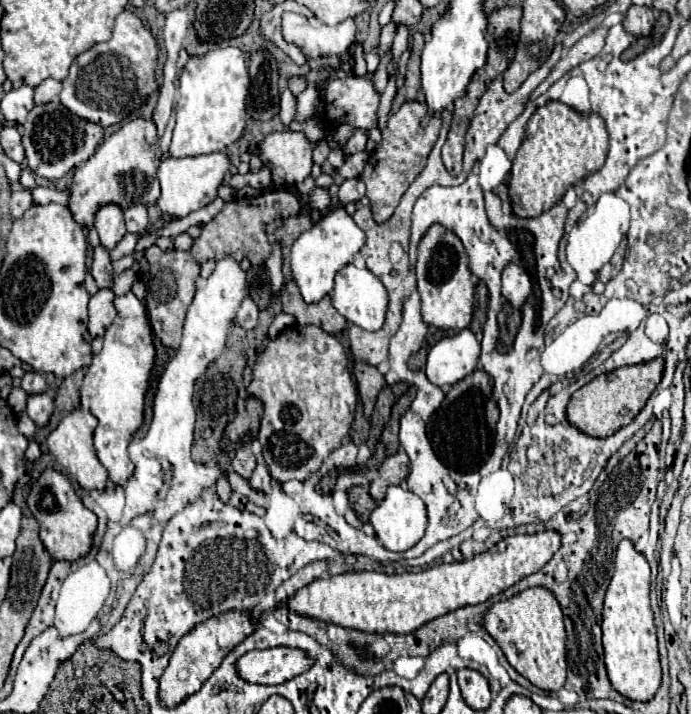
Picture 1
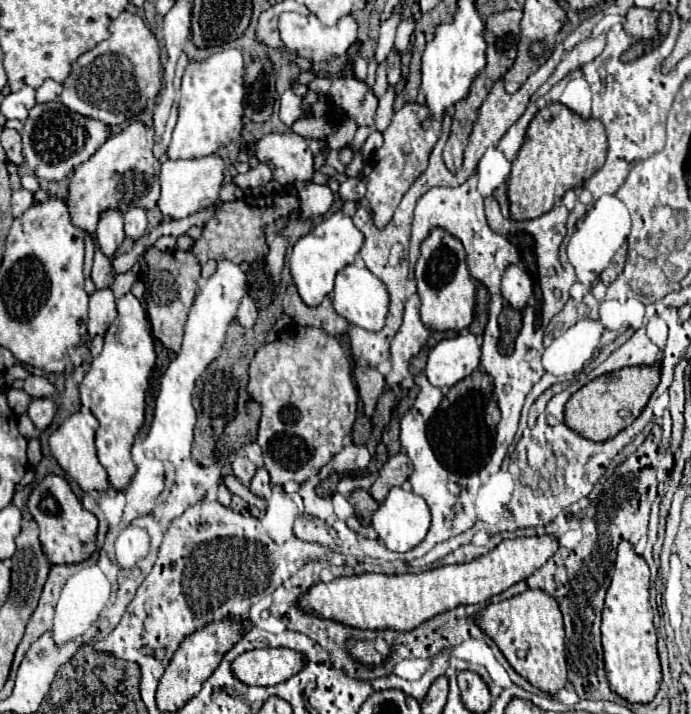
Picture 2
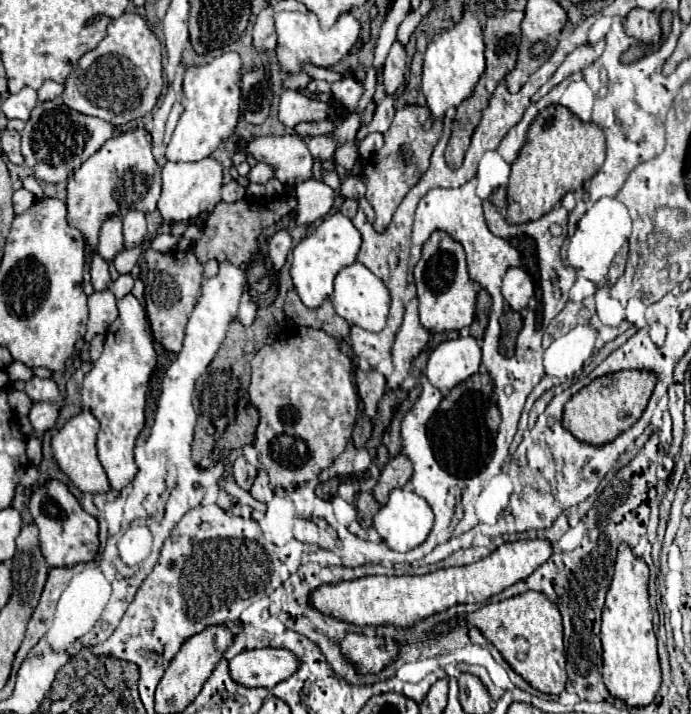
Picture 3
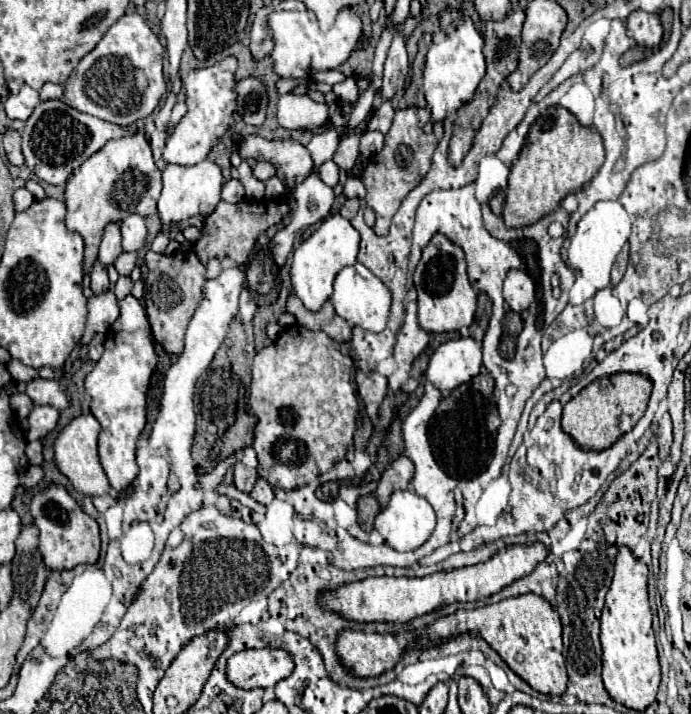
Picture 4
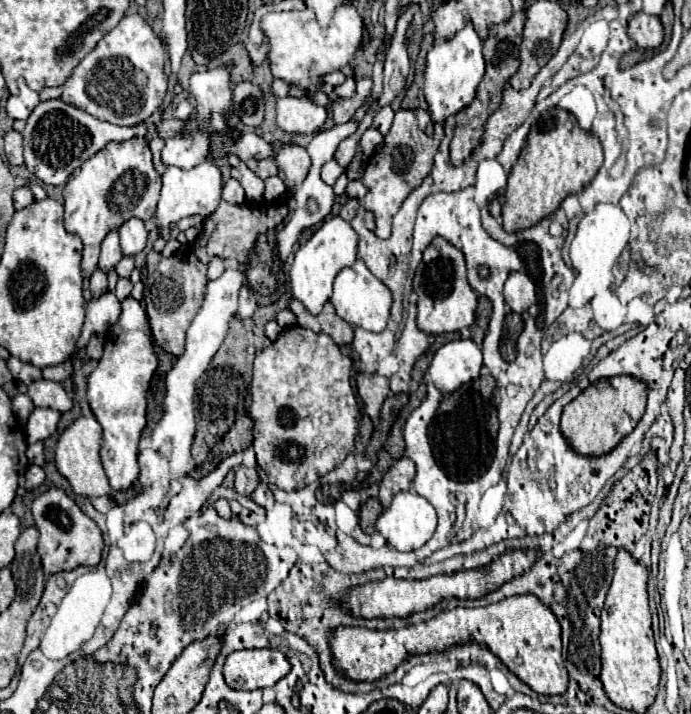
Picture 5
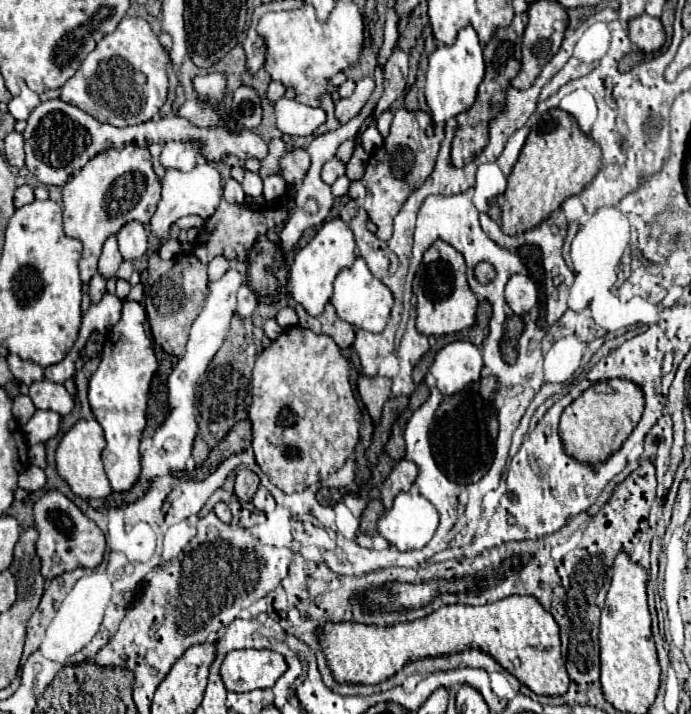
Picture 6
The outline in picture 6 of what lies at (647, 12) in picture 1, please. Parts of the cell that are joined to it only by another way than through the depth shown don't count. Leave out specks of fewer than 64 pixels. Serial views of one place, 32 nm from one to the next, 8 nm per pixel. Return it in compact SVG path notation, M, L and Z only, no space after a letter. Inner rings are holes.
M642 14L634 20L630 20L628 36L638 46L640 52L658 52L666 44L666 34L664 34L662 22L648 14Z

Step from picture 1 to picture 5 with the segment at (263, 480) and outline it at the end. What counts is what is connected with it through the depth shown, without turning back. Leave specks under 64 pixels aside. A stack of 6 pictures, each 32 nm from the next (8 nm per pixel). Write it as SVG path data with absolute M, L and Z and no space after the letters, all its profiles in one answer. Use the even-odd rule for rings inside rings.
M258 484L258 488L254 490L254 494L252 494L252 500L258 504L258 506L262 506L264 510L270 510L272 506L274 506L274 496L272 496L272 492L266 488L266 484Z

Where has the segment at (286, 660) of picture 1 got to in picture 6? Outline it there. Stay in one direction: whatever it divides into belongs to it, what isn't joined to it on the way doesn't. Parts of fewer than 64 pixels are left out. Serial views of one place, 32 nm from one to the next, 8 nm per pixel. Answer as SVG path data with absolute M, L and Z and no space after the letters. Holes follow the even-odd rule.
M232 650L224 656L220 678L230 692L270 688L286 670L286 662L272 650Z

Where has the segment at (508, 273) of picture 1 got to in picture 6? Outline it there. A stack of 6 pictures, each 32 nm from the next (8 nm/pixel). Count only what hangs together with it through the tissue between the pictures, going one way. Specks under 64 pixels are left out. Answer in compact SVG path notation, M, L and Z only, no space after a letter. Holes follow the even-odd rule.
M524 274L512 276L506 284L506 302L514 314L518 316L528 314L538 302L538 290L534 282Z

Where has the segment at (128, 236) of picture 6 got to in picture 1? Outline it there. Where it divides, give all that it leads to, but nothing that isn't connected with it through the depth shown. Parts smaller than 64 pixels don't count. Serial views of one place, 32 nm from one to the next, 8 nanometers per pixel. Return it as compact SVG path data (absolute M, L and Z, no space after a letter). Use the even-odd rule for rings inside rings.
M130 206L124 212L124 218L126 218L126 232L130 234L142 234L148 226L148 214L144 206Z

